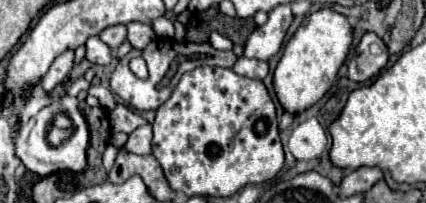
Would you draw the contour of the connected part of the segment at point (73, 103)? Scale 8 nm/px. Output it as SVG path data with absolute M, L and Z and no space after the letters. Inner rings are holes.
M62 96L58 98L54 104L42 108L36 116L32 116L28 120L28 124L24 124L20 128L20 134L16 138L16 156L22 160L22 164L38 174L38 176L50 176L54 172L62 172L62 170L72 170L72 172L82 172L86 168L86 148L88 148L88 124L86 118L82 116L80 108L78 108L78 100L72 96ZM58 114L66 114L72 122L72 126L68 128L68 138L62 140L58 146L52 146L48 142L48 132L54 126L54 118Z

